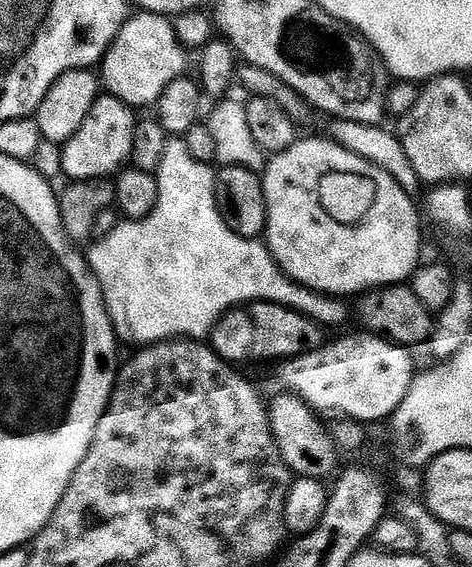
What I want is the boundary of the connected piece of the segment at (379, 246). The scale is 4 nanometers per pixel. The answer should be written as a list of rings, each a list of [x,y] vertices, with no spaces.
[[[322,137],[323,139],[305,138],[294,142],[292,148],[273,155],[267,161],[266,169],[261,175],[264,196],[266,197],[266,211],[268,212],[264,242],[270,247],[270,255],[274,257],[278,267],[298,285],[307,286],[309,290],[316,290],[319,294],[327,296],[346,296],[342,294],[361,296],[367,290],[377,290],[384,286],[397,286],[413,278],[415,270],[423,261],[422,222],[424,226],[424,218],[419,207],[417,210],[413,200],[410,199],[413,197],[403,190],[400,184],[396,184],[396,180],[392,176],[388,176],[388,172],[384,172],[379,166],[373,166],[368,160],[340,148],[335,142],[329,141],[325,137]]]

